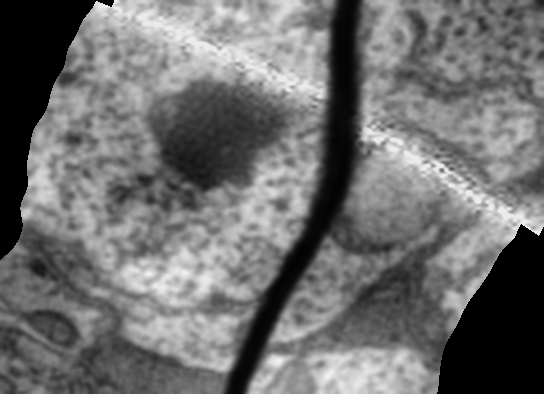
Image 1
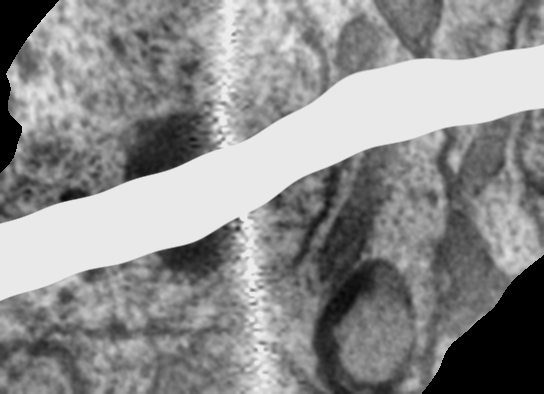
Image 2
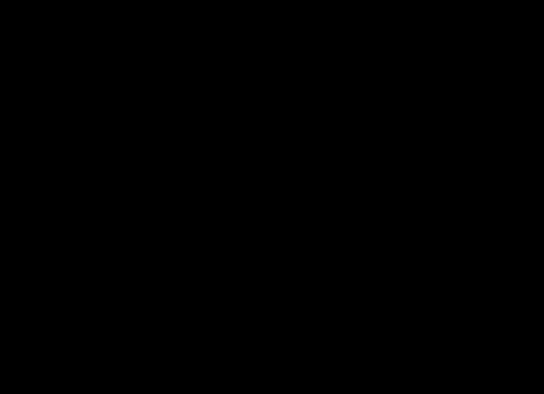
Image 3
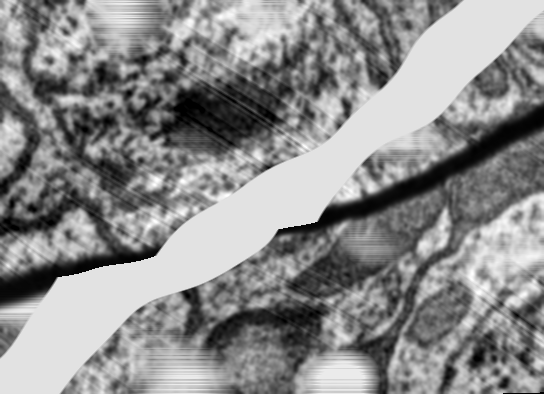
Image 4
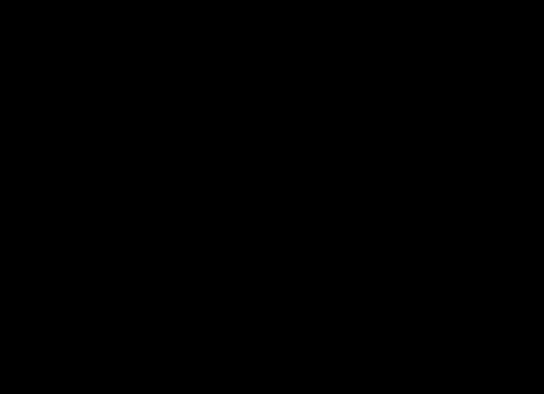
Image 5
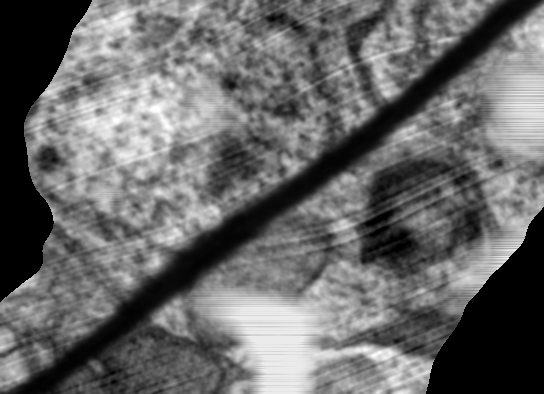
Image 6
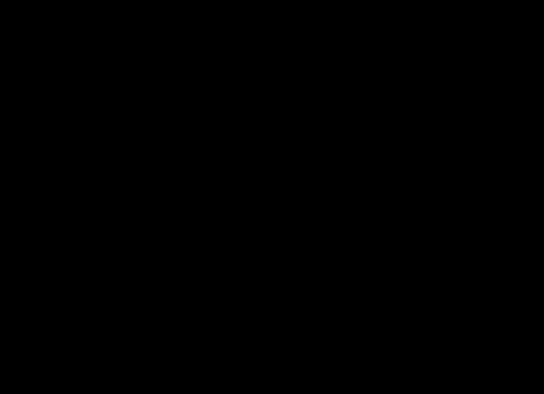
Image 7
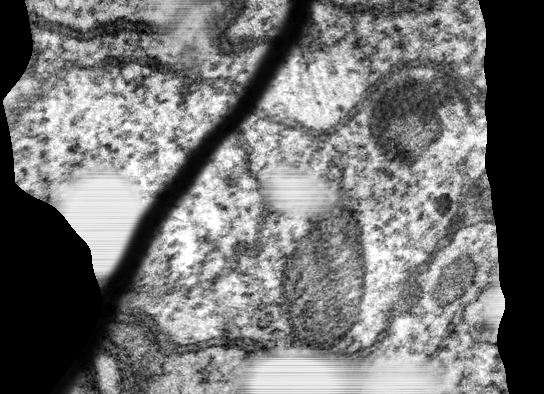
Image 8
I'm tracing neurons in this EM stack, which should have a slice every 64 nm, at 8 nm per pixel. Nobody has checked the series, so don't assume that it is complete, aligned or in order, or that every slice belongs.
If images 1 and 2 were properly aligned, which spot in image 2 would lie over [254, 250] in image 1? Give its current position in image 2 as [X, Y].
[285, 98]

